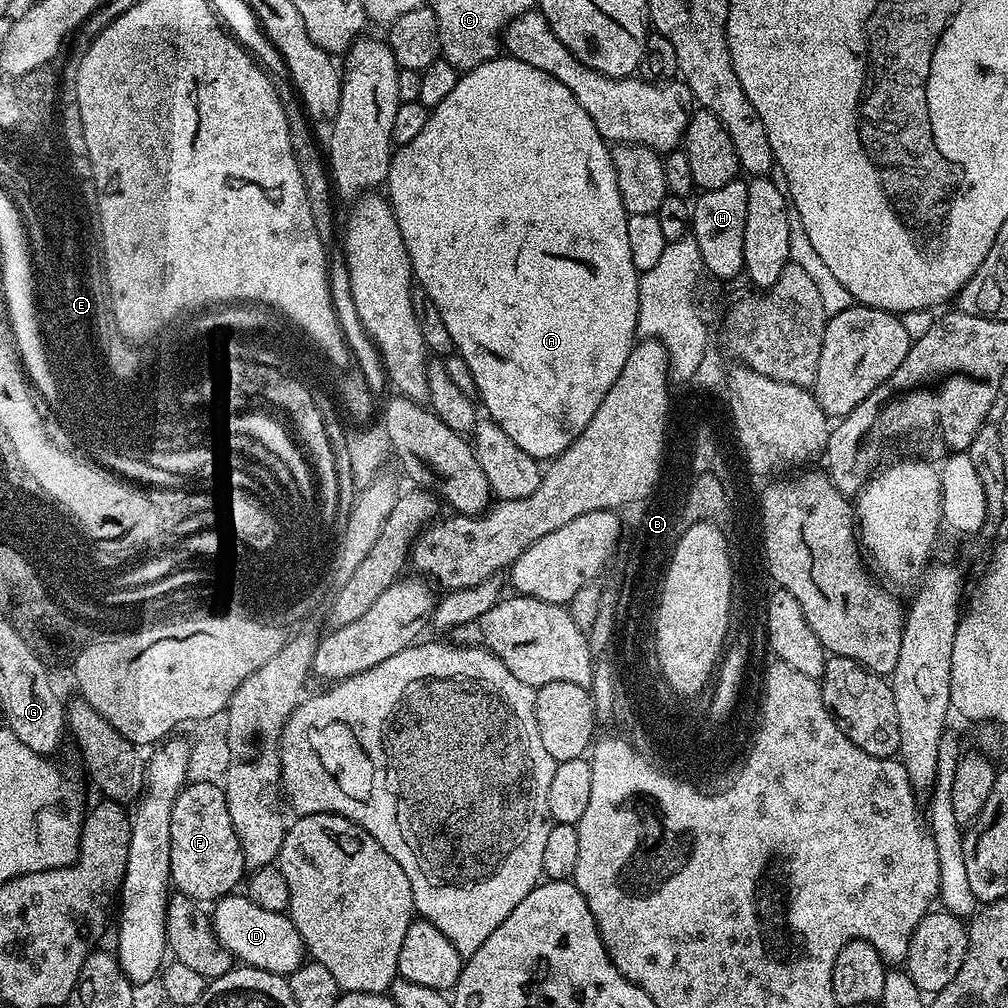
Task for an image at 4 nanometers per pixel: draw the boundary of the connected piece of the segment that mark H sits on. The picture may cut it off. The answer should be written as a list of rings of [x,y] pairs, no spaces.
[[[737,178],[718,186],[718,190],[701,191],[692,204],[692,227],[690,235],[698,242],[705,269],[717,281],[740,276],[744,270],[742,238],[746,234],[746,190],[748,180]]]

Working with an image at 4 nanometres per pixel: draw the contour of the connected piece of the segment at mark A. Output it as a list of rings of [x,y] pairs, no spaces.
[[[500,54],[495,60],[467,69],[454,90],[429,111],[422,131],[393,151],[387,188],[386,199],[392,205],[398,230],[402,230],[402,242],[406,242],[415,283],[419,291],[425,292],[434,306],[438,306],[438,314],[442,314],[442,322],[446,322],[446,330],[450,330],[453,349],[464,359],[466,366],[470,366],[470,374],[474,374],[476,396],[482,408],[484,403],[488,411],[485,413],[535,460],[548,462],[561,456],[578,434],[582,434],[590,418],[594,418],[594,410],[602,406],[606,390],[610,390],[618,374],[622,374],[622,366],[626,366],[626,358],[638,336],[640,273],[634,266],[634,258],[630,258],[630,242],[626,235],[629,214],[622,206],[622,194],[618,194],[618,178],[614,174],[609,141],[598,134],[598,126],[594,126],[590,114],[582,110],[578,98],[574,98],[558,78],[550,78],[546,70],[537,70],[530,62]]]

